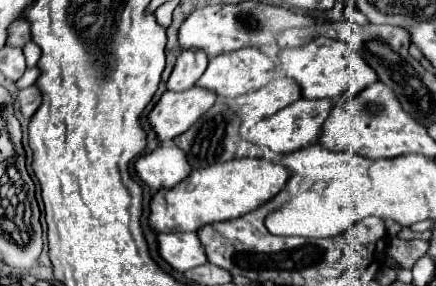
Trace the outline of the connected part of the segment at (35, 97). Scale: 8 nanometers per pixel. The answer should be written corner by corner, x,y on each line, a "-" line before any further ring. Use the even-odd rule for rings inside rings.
27,87
19,91
19,105
21,105
21,113
23,117
31,117
39,105
41,105
41,91
37,91
37,87

